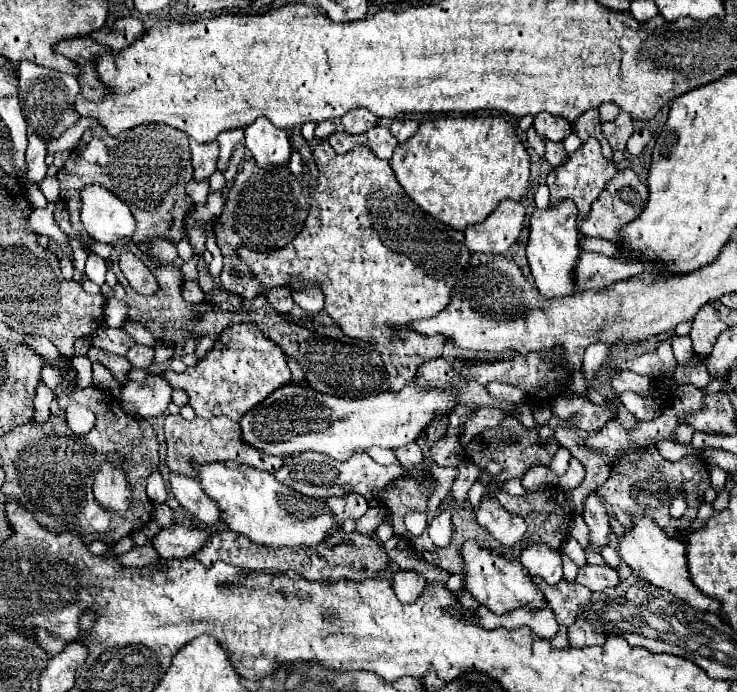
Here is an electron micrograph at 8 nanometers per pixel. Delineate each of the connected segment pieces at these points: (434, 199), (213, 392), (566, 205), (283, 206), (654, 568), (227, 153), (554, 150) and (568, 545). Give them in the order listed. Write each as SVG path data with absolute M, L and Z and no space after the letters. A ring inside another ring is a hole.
M467 115L423 121L409 141L397 145L391 157L391 167L399 185L423 211L431 213L433 217L439 217L439 221L459 231L465 231L473 223L485 221L485 217L489 217L489 213L499 205L499 201L519 201L525 195L529 183L529 153L525 151L513 125L501 117Z
M239 323L225 329L217 345L195 365L183 373L167 371L163 374L173 387L185 389L189 395L189 405L197 417L211 419L225 415L239 421L251 407L265 401L275 389L291 383L291 373L287 365L287 355L277 343L267 339L257 325Z
M565 199L549 209L535 209L531 213L529 225L529 241L527 241L527 261L531 267L531 275L539 293L545 297L563 297L567 293L575 293L573 283L573 265L579 259L579 229L577 229L577 207L571 199Z
M293 127L293 135L291 135L291 149L297 151L303 159L303 175L297 179L289 167L257 167L255 159L245 159L241 165L239 165L239 171L233 179L233 185L229 187L229 195L225 195L225 205L223 205L223 213L217 217L217 221L213 223L213 231L215 231L215 239L217 239L217 245L223 253L223 257L229 261L229 259L235 259L237 253L235 249L237 247L247 247L247 249L253 249L253 251L273 251L273 249L281 249L285 247L287 243L291 243L299 231L303 229L303 223L305 223L305 217L309 213L309 191L311 191L311 183L315 181L317 177L317 169L315 169L315 163L311 163L311 147L309 143L303 139L301 135L301 127Z
M635 515L631 517L631 529L625 531L619 537L619 555L621 559L645 581L649 581L655 587L667 589L669 593L673 593L675 597L679 597L681 601L689 603L691 607L699 609L699 611L715 611L715 599L703 595L701 591L697 591L691 583L691 577L687 573L687 547L677 541L671 539L663 533L663 529L659 529L659 525L655 525L653 519L645 517L645 515Z
M243 129L223 131L223 133L217 137L217 141L219 141L219 149L221 149L217 167L219 167L221 171L225 171L227 161L229 161L229 157L231 157L231 153L233 153L233 147L235 147L237 143L243 143Z
M547 139L545 141L545 157L547 157L551 167L559 167L567 157L567 153L563 149L563 143L553 143L553 141Z
M567 537L565 539L565 543L559 547L559 551L563 553L563 555L567 555L567 557L571 557L573 561L575 561L575 565L577 567L583 567L583 565L587 565L587 561L585 561L585 555L583 555L583 547L573 539L573 537Z

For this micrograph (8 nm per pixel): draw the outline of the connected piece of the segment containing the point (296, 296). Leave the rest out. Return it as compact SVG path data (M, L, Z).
M303 289L303 291L293 291L293 301L309 311L309 313L319 313L323 311L323 293L319 289Z

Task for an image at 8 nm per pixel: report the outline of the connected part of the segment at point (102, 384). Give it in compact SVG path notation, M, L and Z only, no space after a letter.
M93 363L93 385L101 391L111 391L113 397L119 397L121 393L121 385L113 379L111 371L107 367L103 367L101 363Z

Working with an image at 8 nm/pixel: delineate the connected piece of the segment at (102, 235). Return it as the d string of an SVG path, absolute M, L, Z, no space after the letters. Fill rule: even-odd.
M101 185L81 189L81 223L99 243L117 243L117 239L131 237L135 231L129 207Z

